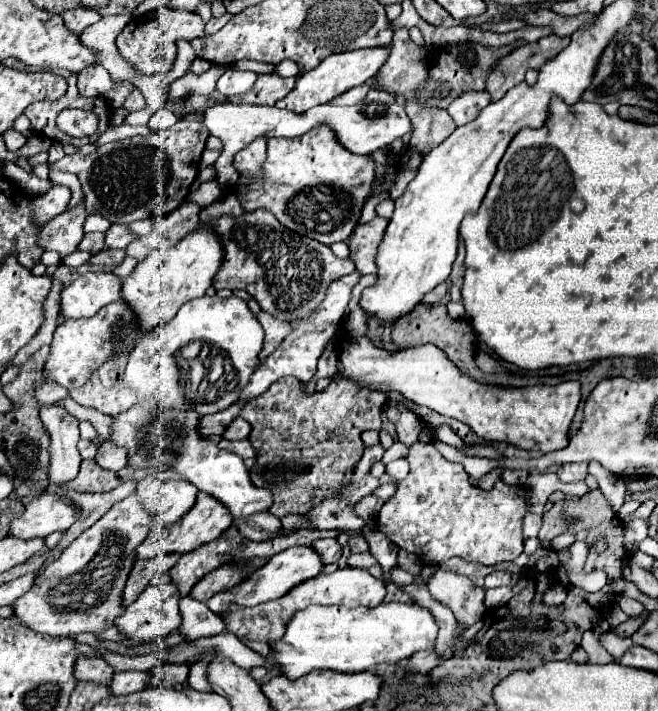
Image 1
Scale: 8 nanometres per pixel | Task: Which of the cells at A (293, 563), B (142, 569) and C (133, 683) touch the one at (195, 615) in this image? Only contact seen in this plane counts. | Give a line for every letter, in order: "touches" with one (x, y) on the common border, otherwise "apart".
A: touches (211, 610)
B: apart
C: apart

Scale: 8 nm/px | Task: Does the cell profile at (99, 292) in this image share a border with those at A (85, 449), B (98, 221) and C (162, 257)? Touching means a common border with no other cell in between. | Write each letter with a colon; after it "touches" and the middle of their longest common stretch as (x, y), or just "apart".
A: apart
B: apart
C: touches (120, 289)

